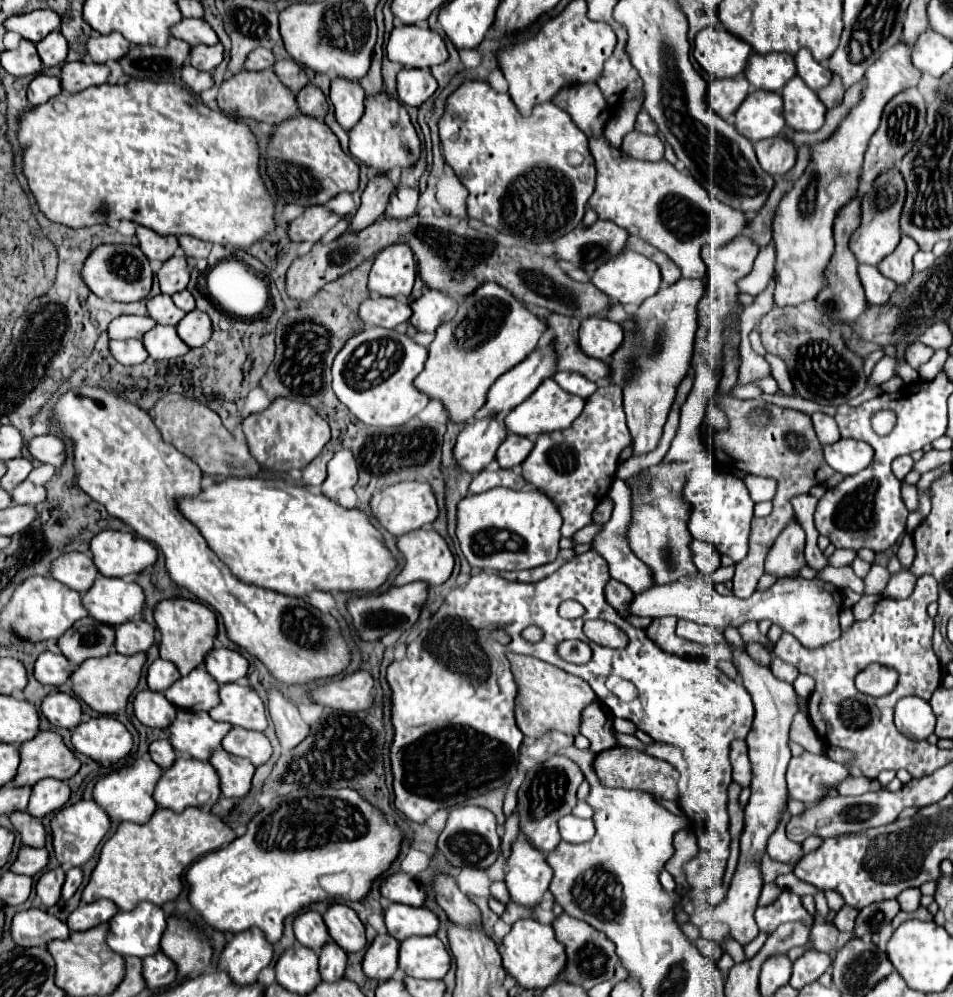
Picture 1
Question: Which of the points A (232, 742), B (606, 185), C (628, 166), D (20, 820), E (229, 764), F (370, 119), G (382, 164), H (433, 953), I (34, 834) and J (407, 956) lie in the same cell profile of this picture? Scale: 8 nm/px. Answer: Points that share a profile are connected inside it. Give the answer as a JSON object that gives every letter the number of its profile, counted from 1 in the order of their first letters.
{"A":1,"B":2,"C":2,"D":3,"E":4,"F":5,"G":5,"H":6,"I":3,"J":6}

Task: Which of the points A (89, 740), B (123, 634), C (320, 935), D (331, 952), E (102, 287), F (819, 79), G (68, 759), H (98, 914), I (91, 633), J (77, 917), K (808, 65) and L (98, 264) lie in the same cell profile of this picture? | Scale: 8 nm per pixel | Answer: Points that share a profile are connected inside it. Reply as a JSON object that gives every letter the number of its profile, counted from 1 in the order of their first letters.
{"A":1,"B":2,"C":3,"D":4,"E":5,"F":6,"G":7,"H":8,"I":9,"J":8,"K":6,"L":5}

